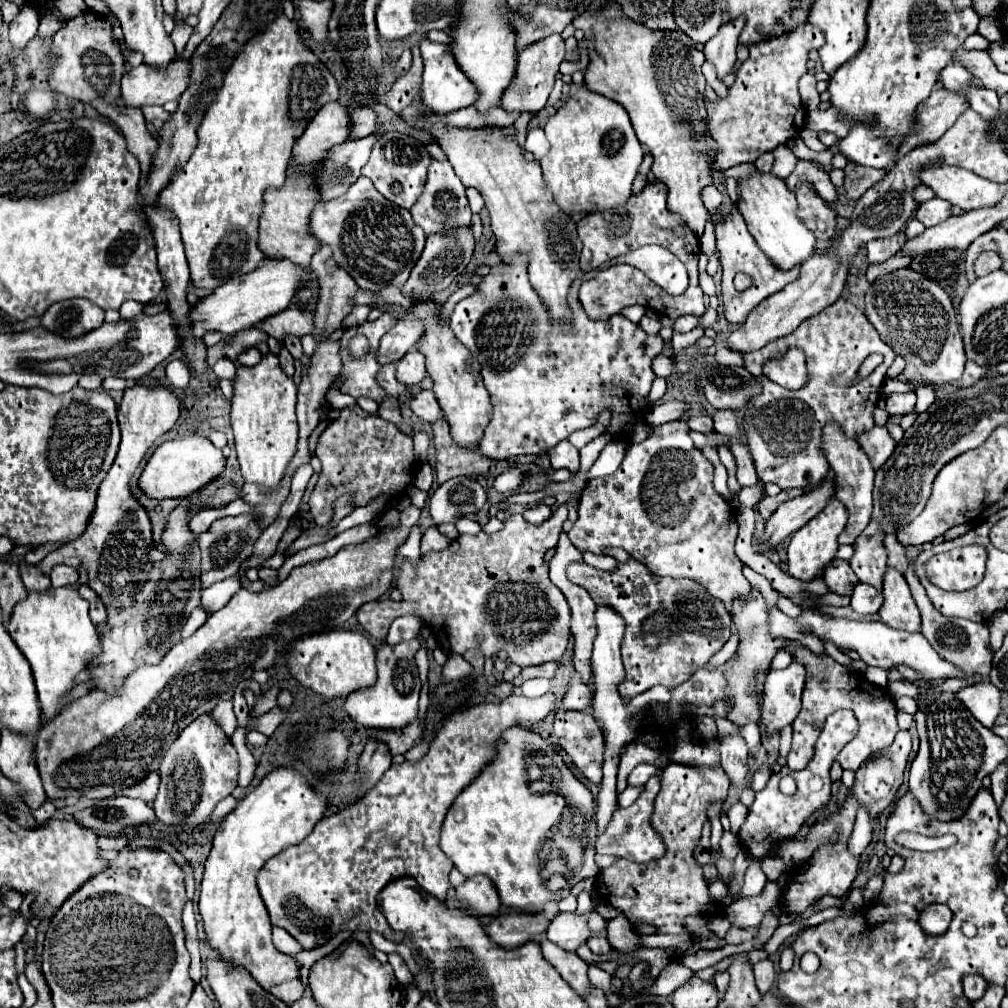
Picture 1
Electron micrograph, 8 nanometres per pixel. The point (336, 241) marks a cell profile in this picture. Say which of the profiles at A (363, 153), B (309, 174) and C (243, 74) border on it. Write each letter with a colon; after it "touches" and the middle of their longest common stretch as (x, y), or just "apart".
A: touches (345, 193)
B: touches (310, 226)
C: apart

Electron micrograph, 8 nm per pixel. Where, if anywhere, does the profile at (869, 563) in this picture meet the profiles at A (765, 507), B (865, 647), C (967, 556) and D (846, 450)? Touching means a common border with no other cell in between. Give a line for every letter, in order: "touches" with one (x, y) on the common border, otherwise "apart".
A: apart
B: apart
C: apart
D: touches (861, 531)

